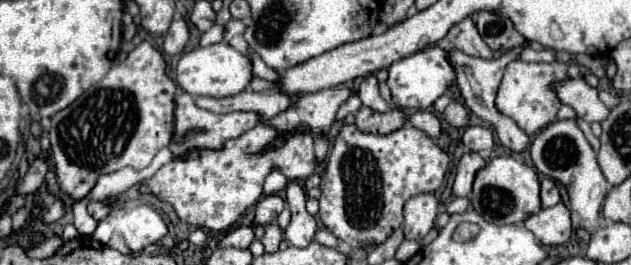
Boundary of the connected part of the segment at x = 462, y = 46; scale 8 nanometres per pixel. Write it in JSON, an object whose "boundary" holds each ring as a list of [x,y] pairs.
{"boundary":[[[465,18],[463,22],[455,24],[449,30],[447,38],[453,48],[457,48],[469,56],[477,56],[477,58],[485,58],[485,60],[493,58],[493,50],[483,42],[483,38],[479,36],[471,18]]]}

